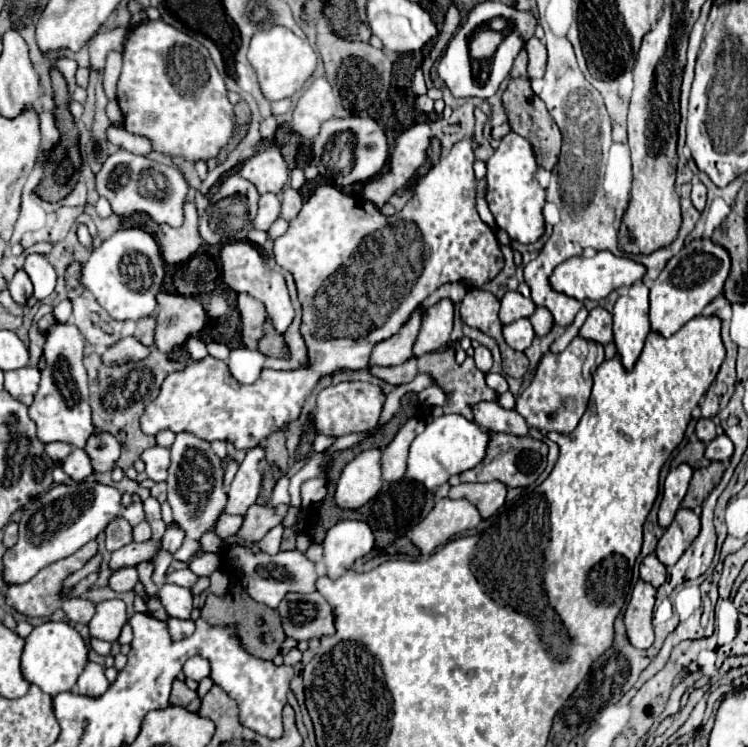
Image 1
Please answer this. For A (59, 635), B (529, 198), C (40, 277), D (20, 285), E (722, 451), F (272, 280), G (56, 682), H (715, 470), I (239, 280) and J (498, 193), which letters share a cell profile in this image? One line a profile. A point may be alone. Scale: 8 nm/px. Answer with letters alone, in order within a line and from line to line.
A G
B J
C
D
E
F I
H

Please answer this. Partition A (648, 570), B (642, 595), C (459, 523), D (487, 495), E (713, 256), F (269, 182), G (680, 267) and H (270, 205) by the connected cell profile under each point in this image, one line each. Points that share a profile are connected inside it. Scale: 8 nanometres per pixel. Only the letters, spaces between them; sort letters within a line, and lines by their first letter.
A
B
C
D
E G
F
H

